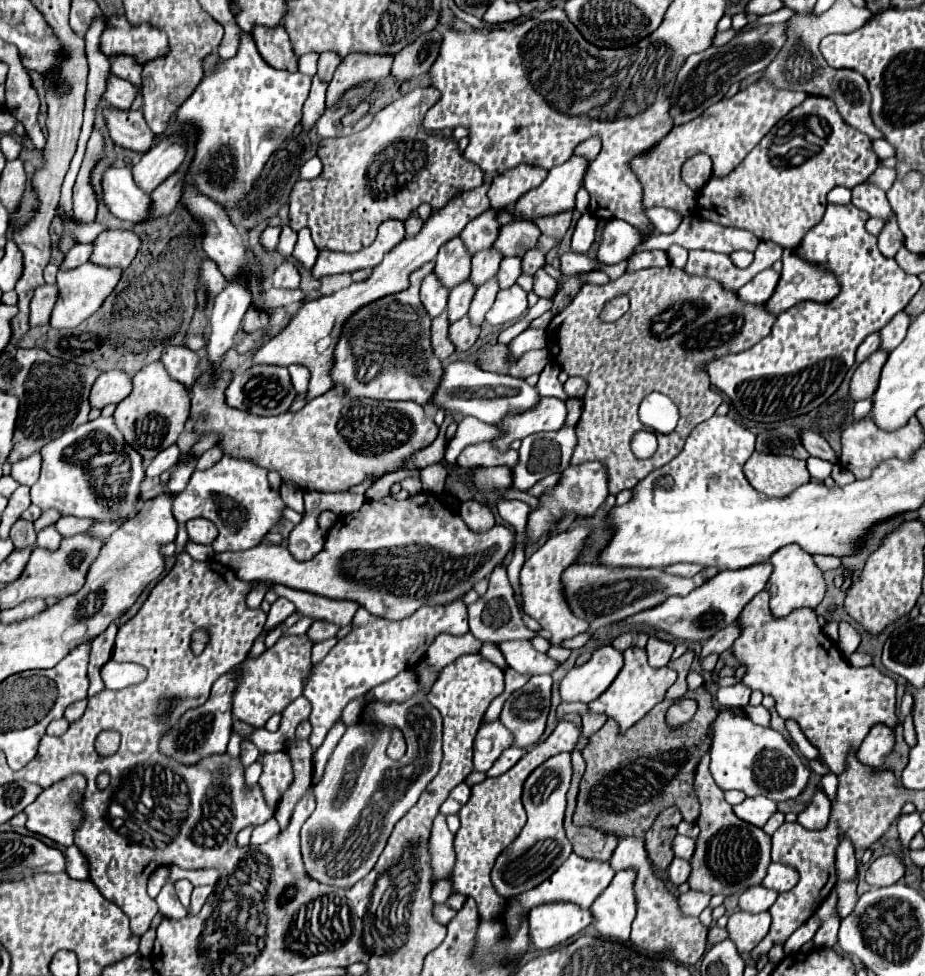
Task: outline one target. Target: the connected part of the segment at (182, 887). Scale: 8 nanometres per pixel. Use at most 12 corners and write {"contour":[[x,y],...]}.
{"contour":[[187,879],[175,881],[177,897],[189,907],[193,885]]}

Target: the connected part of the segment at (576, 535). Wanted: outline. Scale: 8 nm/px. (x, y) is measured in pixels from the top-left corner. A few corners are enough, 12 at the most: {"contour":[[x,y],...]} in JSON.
{"contour":[[589,529],[549,537],[523,565],[523,605],[551,645],[587,631],[561,573]]}

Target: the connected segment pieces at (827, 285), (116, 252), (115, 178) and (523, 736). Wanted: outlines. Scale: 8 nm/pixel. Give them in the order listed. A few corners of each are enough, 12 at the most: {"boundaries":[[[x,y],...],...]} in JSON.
{"boundaries":[[[785,249],[775,293],[763,303],[779,315],[801,299],[825,303],[837,281]],[[103,231],[89,261],[127,269],[139,249],[133,231]],[[129,169],[103,173],[103,203],[127,221],[149,213],[149,195]],[[551,675],[531,677],[505,701],[499,721],[527,749],[543,735]]]}

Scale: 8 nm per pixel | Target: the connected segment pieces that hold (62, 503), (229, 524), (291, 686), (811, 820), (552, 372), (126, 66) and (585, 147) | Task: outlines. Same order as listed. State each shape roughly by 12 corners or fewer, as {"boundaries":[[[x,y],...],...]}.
{"boundaries":[[[113,419],[41,449],[31,503],[97,523],[137,511],[143,457]],[[221,457],[175,501],[179,523],[205,517],[215,553],[261,543],[285,503],[267,471]],[[307,635],[233,667],[233,717],[263,727],[301,697]],[[815,787],[797,815],[807,829],[821,829],[829,819],[829,797]],[[547,363],[539,375],[537,393],[567,399],[559,383],[557,363]],[[109,55],[111,73],[137,87],[131,109],[141,109],[141,63],[135,55]],[[591,137],[575,147],[575,155],[593,161],[601,141]]]}

